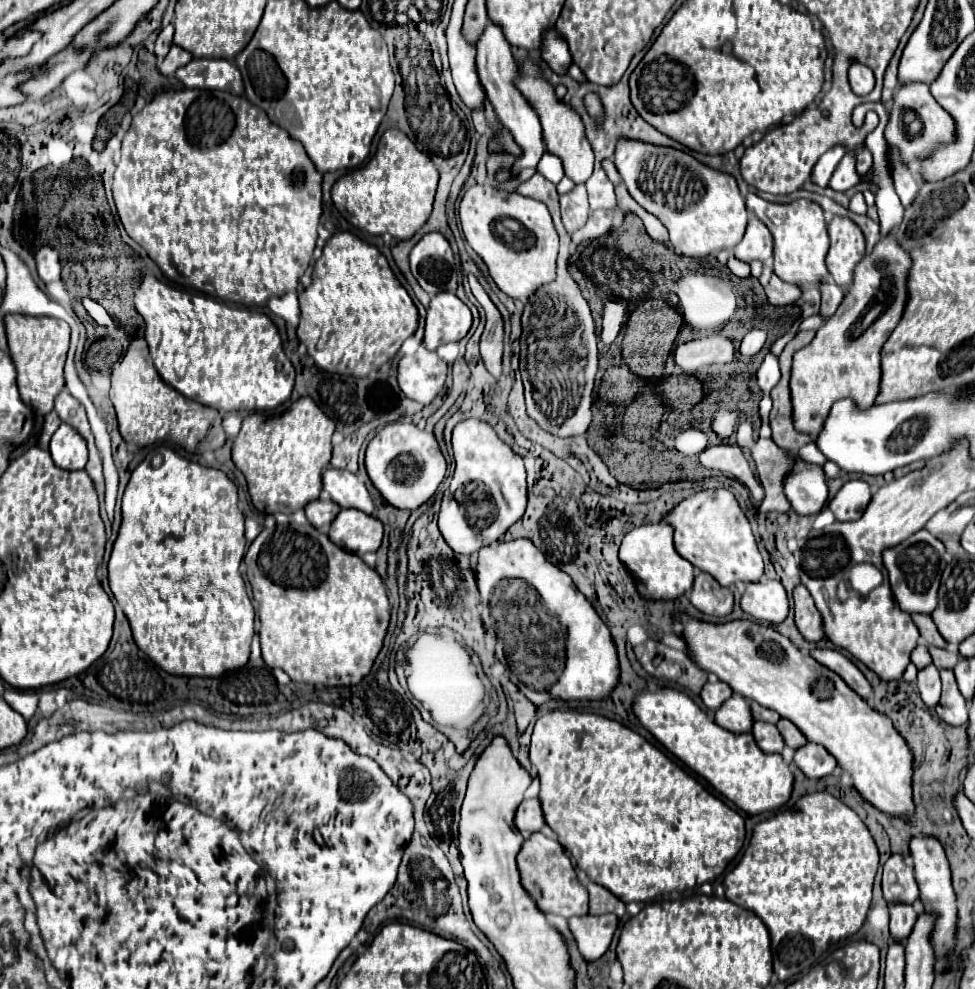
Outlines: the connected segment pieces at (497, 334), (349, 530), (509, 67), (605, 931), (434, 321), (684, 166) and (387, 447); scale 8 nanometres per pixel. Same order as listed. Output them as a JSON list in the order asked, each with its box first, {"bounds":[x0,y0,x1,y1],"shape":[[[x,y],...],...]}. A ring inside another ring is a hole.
[{"bounds":[469,274,503,378],"shape":[[[473,274],[469,276],[469,286],[487,316],[487,324],[481,336],[481,358],[485,362],[485,368],[495,378],[499,378],[501,376],[501,356],[503,356],[503,320],[501,320],[499,310],[495,308],[495,304],[491,302],[491,298],[487,296],[487,292],[483,290],[483,286],[477,282]]]},{"bounds":[329,508,383,556],"shape":[[[347,508],[341,510],[331,522],[329,538],[335,546],[363,556],[365,552],[377,552],[377,548],[381,546],[383,524],[375,516]]]},{"bounds":[477,22,543,174],"shape":[[[493,22],[487,24],[487,28],[483,30],[483,34],[477,40],[477,68],[479,68],[479,80],[485,86],[485,92],[491,100],[491,104],[495,106],[495,114],[497,114],[499,122],[511,132],[515,144],[521,148],[521,154],[517,156],[511,172],[521,174],[521,170],[525,170],[525,168],[535,170],[543,156],[543,138],[541,138],[539,118],[535,118],[535,114],[527,106],[527,100],[523,98],[523,94],[519,94],[519,90],[515,90],[515,86],[511,86],[511,78],[515,78],[515,60],[511,54],[511,44],[507,42],[501,26],[497,26]]]},{"bounds":[569,914,619,960],"shape":[[[615,914],[569,918],[569,930],[573,932],[585,960],[597,960],[607,952],[617,922],[619,920]]]},{"bounds":[425,294,471,350],"shape":[[[435,294],[425,320],[425,348],[437,350],[441,344],[459,342],[469,332],[471,322],[471,310],[455,294]]]},{"bounds":[615,138,747,258],"shape":[[[619,138],[615,166],[635,202],[663,222],[673,246],[683,256],[703,258],[733,248],[743,238],[747,210],[731,174],[713,170],[687,152],[633,138]]]},{"bounds":[365,422,447,512],"shape":[[[403,422],[387,424],[375,434],[375,438],[367,446],[367,454],[365,454],[367,476],[371,478],[373,486],[379,490],[383,500],[399,510],[411,510],[411,512],[417,510],[421,504],[425,504],[435,494],[435,490],[445,478],[445,470],[447,470],[445,456],[443,458],[419,458],[419,448],[423,446],[427,448],[429,456],[443,454],[433,434],[419,430],[415,424],[403,424]],[[409,462],[415,462],[415,466],[409,468]]]}]

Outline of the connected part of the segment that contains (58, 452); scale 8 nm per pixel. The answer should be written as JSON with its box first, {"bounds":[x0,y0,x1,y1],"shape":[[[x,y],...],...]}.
{"bounds":[51,424,87,470],"shape":[[[61,424],[51,438],[51,456],[63,470],[83,470],[87,464],[87,444],[79,432],[69,426]]]}

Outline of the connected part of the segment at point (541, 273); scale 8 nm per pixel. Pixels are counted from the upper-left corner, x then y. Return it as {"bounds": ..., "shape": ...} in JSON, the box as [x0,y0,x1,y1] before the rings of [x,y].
{"bounds":[459,184,559,302],"shape":[[[489,184],[473,186],[463,194],[459,220],[469,246],[487,264],[489,276],[501,292],[513,300],[527,302],[543,284],[555,280],[559,236],[547,206],[521,194],[491,190]]]}

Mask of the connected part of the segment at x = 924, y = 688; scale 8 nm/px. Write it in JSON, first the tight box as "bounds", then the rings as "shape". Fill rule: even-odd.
{"bounds":[917,664,941,706],"shape":[[[933,664],[919,672],[917,688],[927,706],[937,706],[937,702],[941,698],[941,678],[939,678],[939,670]]]}

